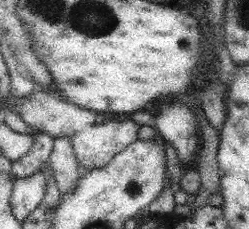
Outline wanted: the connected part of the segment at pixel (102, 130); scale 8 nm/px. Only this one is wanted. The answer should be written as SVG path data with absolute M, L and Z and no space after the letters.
M116 120L87 125L72 136L79 166L86 170L102 169L122 150L138 140L139 124Z

